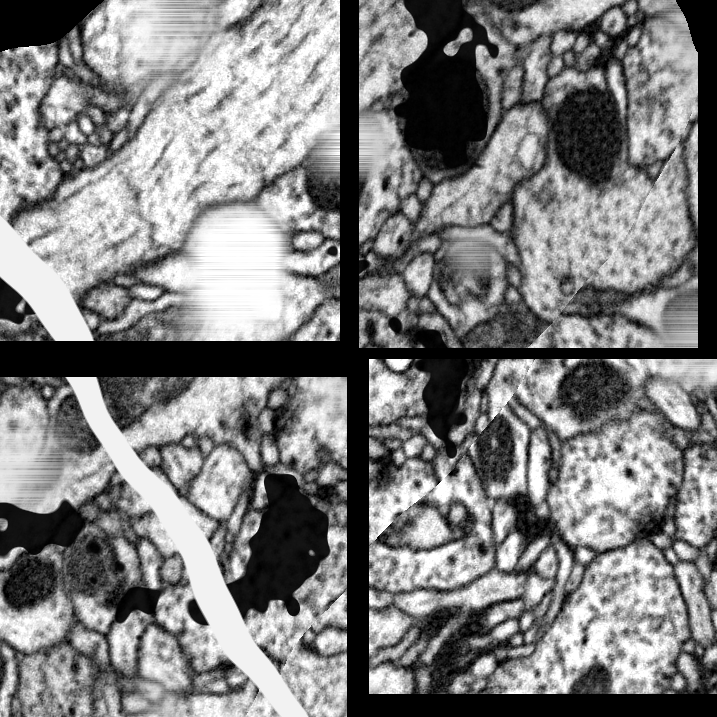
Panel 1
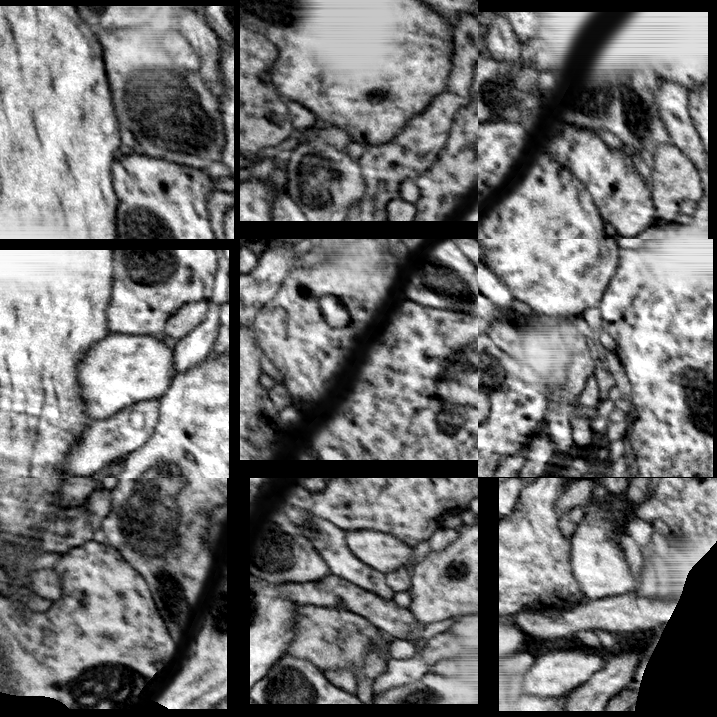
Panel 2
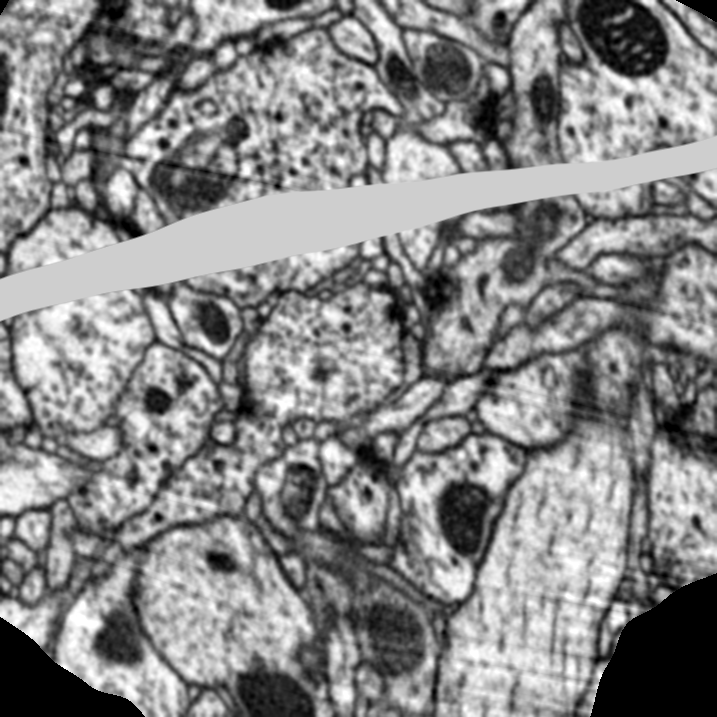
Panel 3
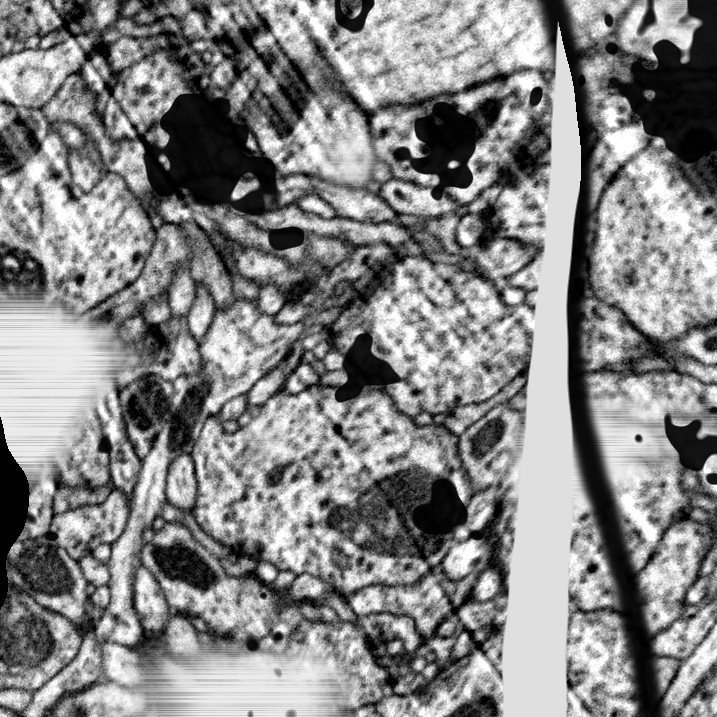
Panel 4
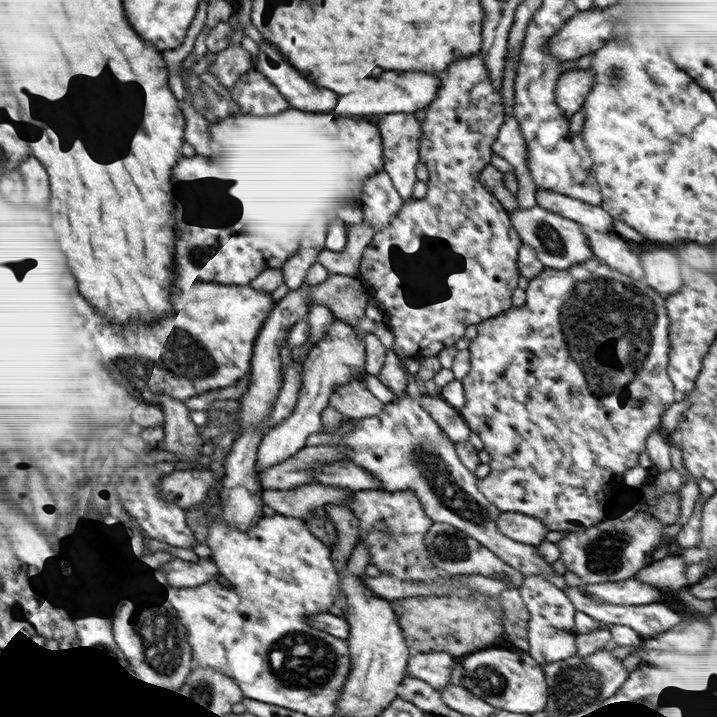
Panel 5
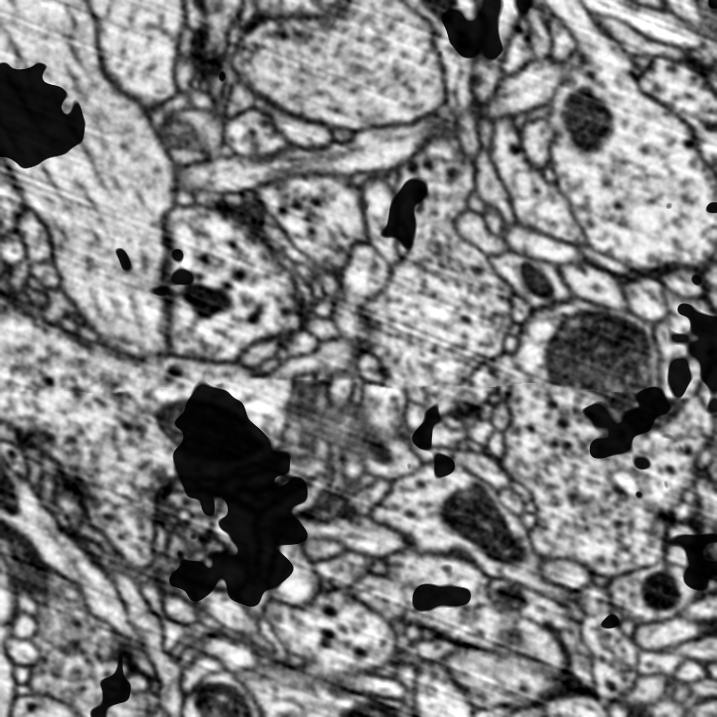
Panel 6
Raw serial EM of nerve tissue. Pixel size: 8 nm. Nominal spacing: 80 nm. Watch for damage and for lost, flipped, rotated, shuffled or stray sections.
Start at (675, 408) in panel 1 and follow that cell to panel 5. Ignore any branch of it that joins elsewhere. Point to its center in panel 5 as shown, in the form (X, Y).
(572, 89)

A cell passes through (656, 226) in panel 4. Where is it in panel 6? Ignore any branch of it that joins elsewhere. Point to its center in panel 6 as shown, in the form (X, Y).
(381, 71)

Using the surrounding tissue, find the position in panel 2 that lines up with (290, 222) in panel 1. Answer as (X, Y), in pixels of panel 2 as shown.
(158, 321)

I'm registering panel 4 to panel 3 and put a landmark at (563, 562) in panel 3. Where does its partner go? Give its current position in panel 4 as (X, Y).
(441, 21)

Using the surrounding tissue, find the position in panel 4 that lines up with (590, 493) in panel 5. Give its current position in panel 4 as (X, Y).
(233, 533)

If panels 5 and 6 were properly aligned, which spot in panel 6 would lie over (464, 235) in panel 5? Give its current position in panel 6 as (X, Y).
(451, 287)

